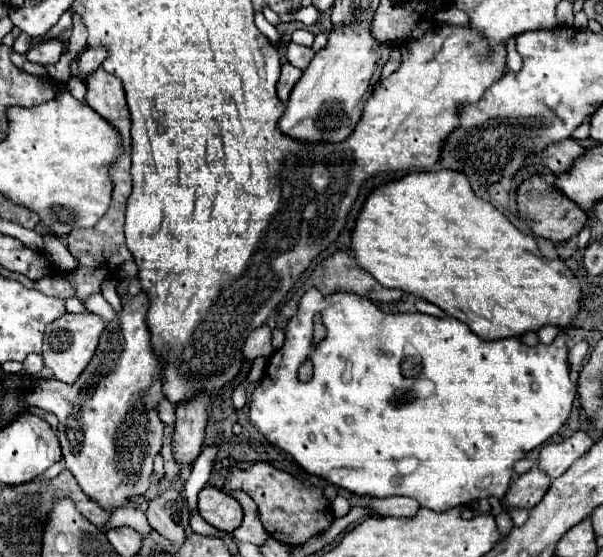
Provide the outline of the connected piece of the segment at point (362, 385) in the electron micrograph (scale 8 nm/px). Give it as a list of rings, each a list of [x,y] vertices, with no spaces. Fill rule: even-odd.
[[[332,293],[328,297],[322,297],[324,307],[322,307],[322,321],[326,327],[326,337],[320,341],[316,351],[312,351],[312,335],[304,333],[302,325],[302,313],[296,315],[296,325],[290,321],[286,325],[286,343],[282,349],[278,349],[266,367],[266,373],[262,381],[256,385],[252,393],[252,403],[250,403],[250,423],[274,445],[286,451],[288,455],[294,457],[294,461],[306,469],[310,475],[318,475],[336,487],[342,487],[354,495],[370,495],[370,497],[412,497],[420,503],[420,507],[432,509],[432,511],[448,511],[454,509],[456,505],[466,505],[476,499],[484,497],[498,497],[508,491],[512,475],[514,475],[514,463],[522,457],[526,457],[528,451],[534,447],[542,445],[546,439],[550,439],[568,419],[572,401],[576,397],[576,385],[570,379],[570,365],[568,365],[568,333],[560,331],[558,337],[550,345],[534,345],[528,347],[522,343],[522,337],[506,337],[506,339],[496,339],[496,341],[486,341],[472,333],[472,329],[454,319],[438,319],[432,315],[424,313],[404,313],[404,315],[388,315],[380,311],[370,299],[356,297],[352,293]],[[304,359],[312,359],[314,363],[314,377],[310,381],[300,381],[298,379],[298,367],[302,365]]]

